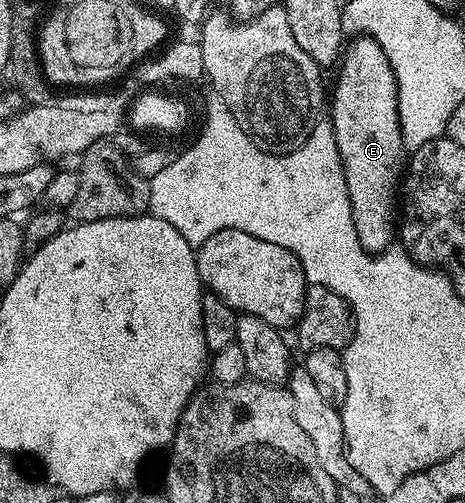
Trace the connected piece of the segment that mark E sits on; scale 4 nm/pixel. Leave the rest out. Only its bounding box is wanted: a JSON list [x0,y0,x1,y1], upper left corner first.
[330,34,406,254]

